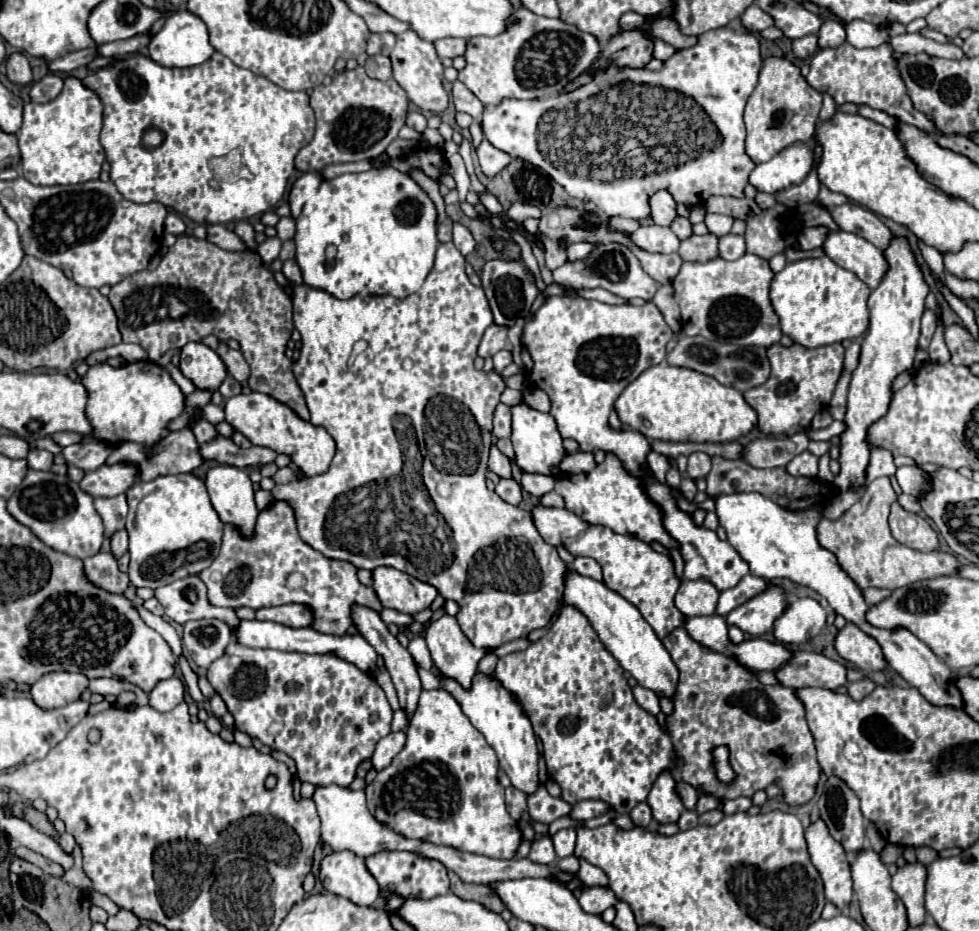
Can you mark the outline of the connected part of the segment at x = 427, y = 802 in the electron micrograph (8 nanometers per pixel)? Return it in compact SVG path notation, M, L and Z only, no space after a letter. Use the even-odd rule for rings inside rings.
M445 688L423 690L419 696L417 712L413 714L413 720L409 720L405 748L365 788L367 806L381 824L393 828L393 832L405 838L429 840L433 844L451 846L461 852L481 854L489 858L515 858L523 842L523 832L517 820L513 820L505 808L503 786L497 780L497 772L497 754L487 744L485 736L463 714L457 700L453 700L453 696L445 692Z

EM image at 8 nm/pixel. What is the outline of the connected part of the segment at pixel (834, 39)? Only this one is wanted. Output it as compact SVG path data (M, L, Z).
M825 20L819 30L819 48L835 48L845 42L845 30L835 20Z

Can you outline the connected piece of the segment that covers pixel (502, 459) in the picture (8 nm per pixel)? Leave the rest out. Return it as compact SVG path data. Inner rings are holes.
M493 444L489 452L489 470L495 472L499 478L509 478L511 476L511 460Z

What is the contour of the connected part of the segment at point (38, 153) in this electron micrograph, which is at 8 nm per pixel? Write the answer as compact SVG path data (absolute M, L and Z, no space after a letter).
M67 76L65 86L57 98L47 104L25 104L23 124L17 132L21 148L23 176L31 184L81 184L99 178L105 162L99 134L103 128L101 98L79 78Z

